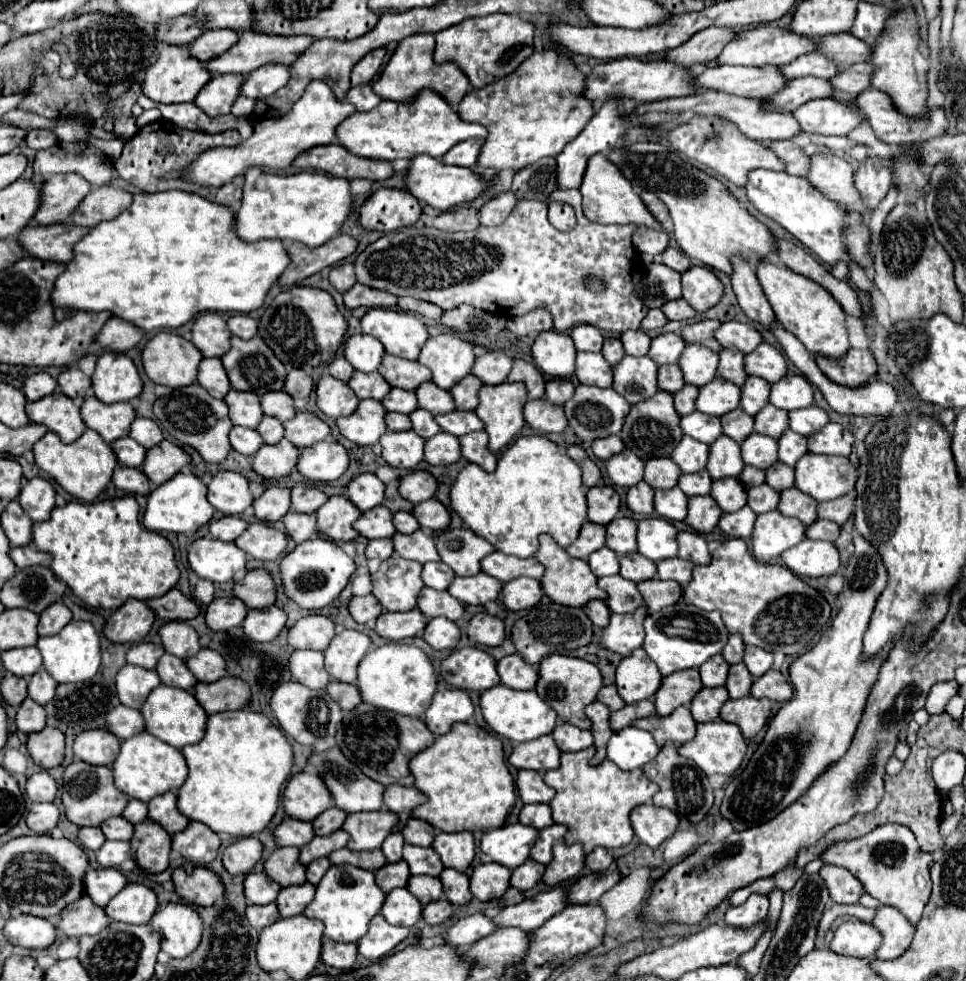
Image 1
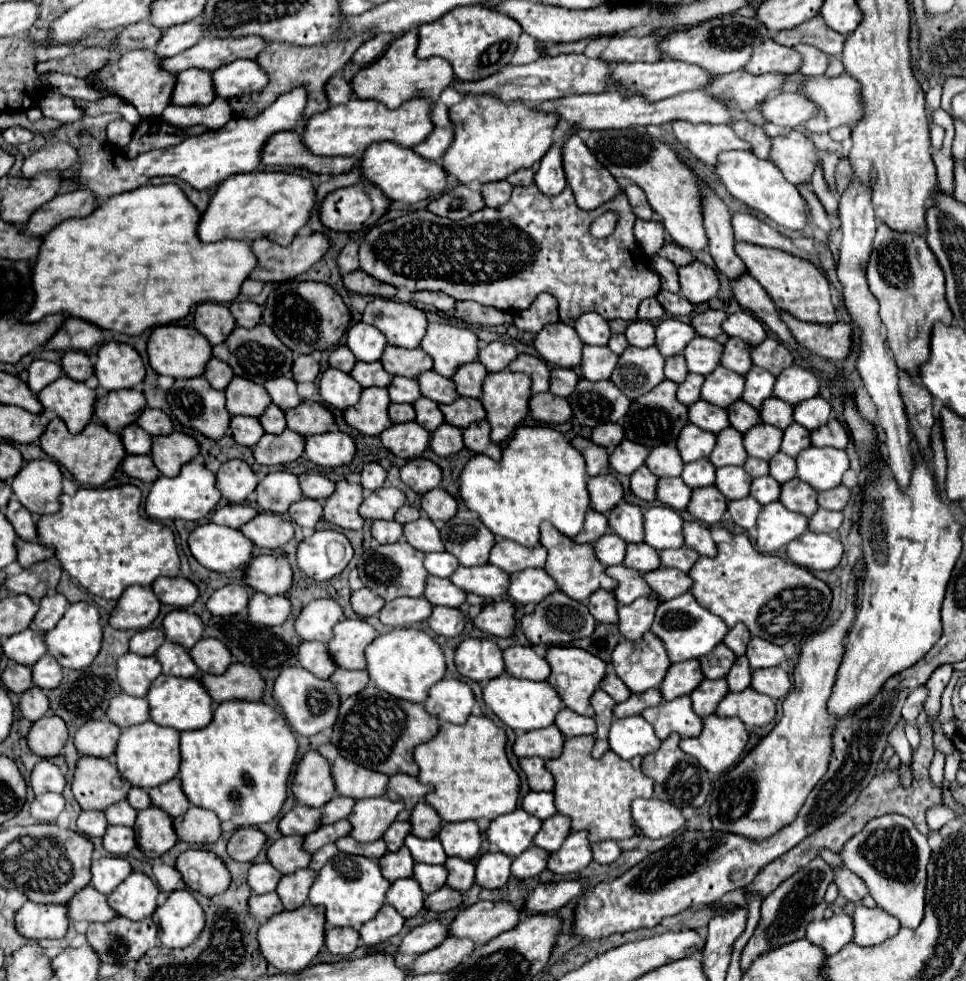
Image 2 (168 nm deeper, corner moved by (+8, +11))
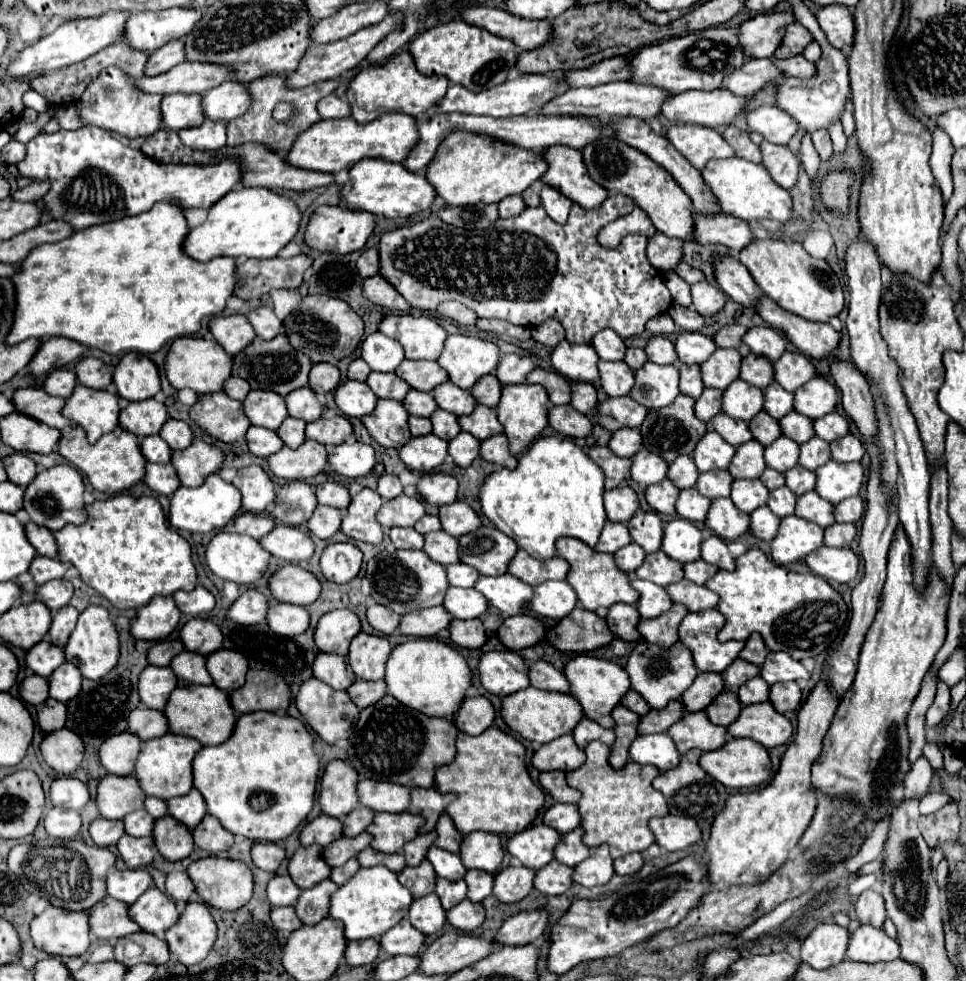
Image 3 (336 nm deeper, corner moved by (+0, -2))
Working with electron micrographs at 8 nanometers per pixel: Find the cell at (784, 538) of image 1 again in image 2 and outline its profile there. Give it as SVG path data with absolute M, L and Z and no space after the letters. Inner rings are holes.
M782 502L766 504L758 520L756 546L760 552L776 552L808 530L808 518L800 512L790 512Z

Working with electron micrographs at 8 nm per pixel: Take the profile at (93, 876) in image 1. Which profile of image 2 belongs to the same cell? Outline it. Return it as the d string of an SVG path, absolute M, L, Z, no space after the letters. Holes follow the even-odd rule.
M104 856L92 862L92 886L104 894L110 894L130 874L132 874L130 862L120 856Z

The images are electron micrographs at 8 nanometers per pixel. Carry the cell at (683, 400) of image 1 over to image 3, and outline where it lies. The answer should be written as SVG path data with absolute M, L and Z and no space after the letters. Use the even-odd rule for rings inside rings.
M704 389L704 393L696 399L696 405L694 405L696 417L708 423L716 413L720 413L720 399L722 399L720 389Z

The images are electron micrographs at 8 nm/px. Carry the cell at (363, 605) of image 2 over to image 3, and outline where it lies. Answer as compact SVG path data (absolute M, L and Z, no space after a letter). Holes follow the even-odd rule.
M370 605L366 611L366 617L368 617L368 623L384 635L392 635L400 623L400 615L396 619L396 613L392 613L392 609L386 609L384 605Z

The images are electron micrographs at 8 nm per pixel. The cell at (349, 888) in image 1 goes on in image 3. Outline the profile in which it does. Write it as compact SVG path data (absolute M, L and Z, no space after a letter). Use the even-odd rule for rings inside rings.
M384 865L370 867L370 869L362 867L332 895L328 915L344 923L344 937L348 941L378 939L382 933L394 927L400 919L404 919L410 903L412 903L412 895L404 885L398 883L396 873L386 869Z

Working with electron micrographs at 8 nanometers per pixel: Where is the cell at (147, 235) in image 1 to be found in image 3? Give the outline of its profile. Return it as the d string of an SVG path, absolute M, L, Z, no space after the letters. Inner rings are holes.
M160 201L136 217L92 225L72 233L64 241L36 247L12 277L16 285L16 317L6 343L14 345L30 337L44 339L60 335L116 355L120 351L154 353L176 337L196 333L202 317L212 317L226 309L238 277L234 257L216 257L208 263L188 257L184 251L188 231L184 213L176 205Z

